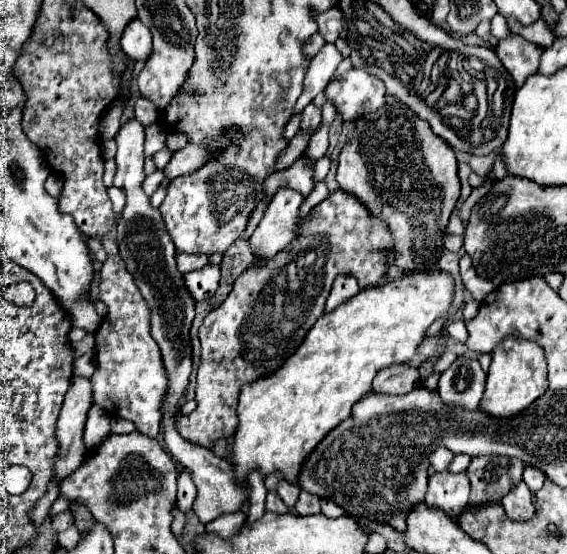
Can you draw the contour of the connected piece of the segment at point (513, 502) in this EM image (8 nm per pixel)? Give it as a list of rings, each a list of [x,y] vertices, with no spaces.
[[[520,481],[518,489],[514,489],[514,493],[510,493],[510,497],[506,497],[506,501],[502,501],[502,507],[504,507],[508,519],[512,519],[512,521],[530,521],[536,515],[534,497],[532,497],[530,489],[524,485],[524,481]]]

